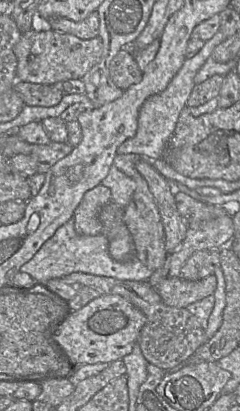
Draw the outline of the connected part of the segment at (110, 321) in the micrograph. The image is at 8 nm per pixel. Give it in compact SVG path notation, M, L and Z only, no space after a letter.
M101 295L62 320L50 335L76 365L112 363L130 354L146 322L144 314L119 295Z

